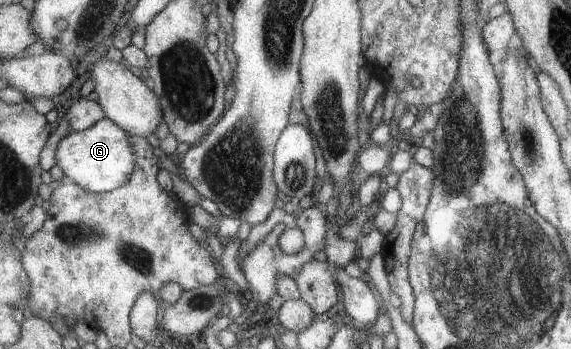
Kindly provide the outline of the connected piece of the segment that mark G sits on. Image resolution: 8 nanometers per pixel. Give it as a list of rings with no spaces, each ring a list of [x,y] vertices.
[[[110,118],[98,120],[87,130],[70,131],[58,143],[55,157],[66,180],[96,193],[111,192],[126,185],[137,166],[137,153],[131,135]]]

